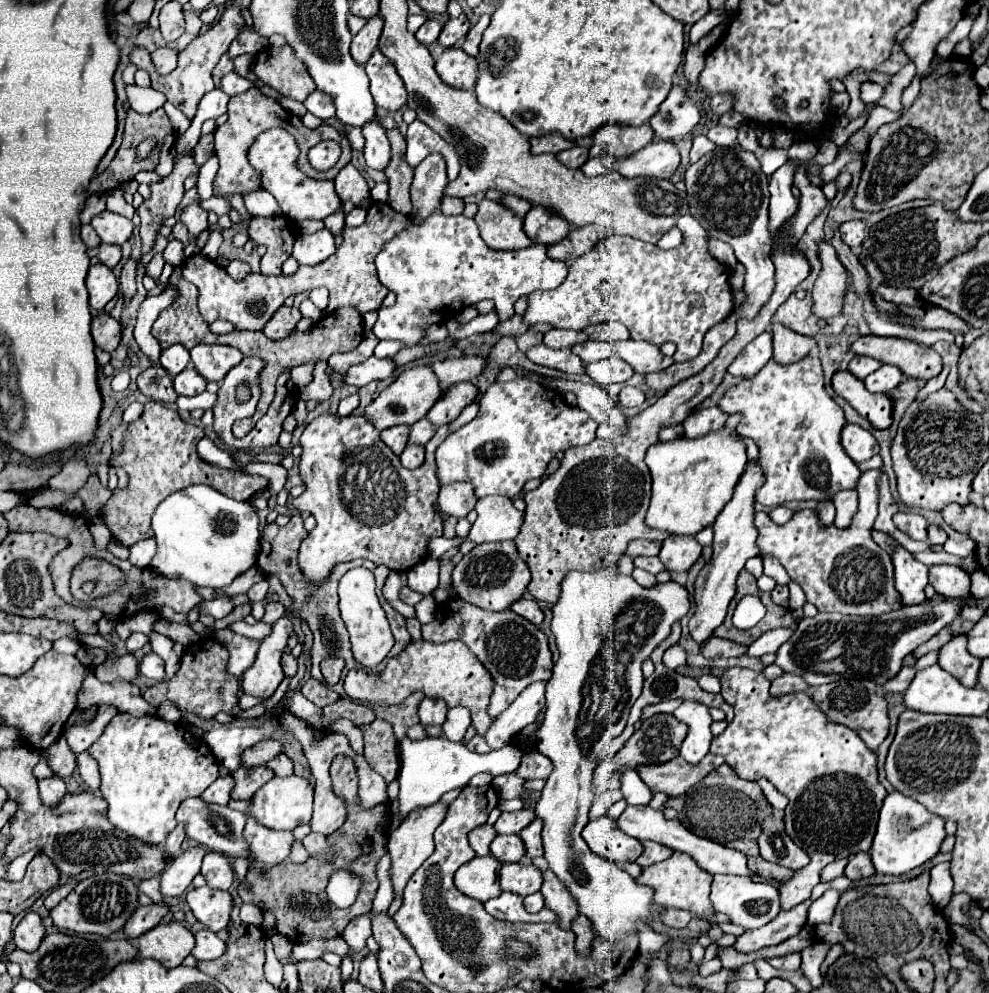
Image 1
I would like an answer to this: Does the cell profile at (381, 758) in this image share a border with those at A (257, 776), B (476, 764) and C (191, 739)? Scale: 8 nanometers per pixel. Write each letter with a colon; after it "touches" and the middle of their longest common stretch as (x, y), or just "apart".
A: apart
B: touches (398, 758)
C: apart

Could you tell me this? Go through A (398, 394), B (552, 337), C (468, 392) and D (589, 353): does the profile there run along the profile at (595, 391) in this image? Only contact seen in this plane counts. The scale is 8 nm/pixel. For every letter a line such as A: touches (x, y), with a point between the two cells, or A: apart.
A: apart
B: apart
C: apart
D: apart

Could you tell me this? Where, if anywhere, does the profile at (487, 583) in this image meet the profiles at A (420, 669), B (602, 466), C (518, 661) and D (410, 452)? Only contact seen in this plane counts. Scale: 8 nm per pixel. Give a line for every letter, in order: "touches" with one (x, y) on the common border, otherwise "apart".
A: apart
B: touches (524, 562)
C: touches (480, 607)
D: apart

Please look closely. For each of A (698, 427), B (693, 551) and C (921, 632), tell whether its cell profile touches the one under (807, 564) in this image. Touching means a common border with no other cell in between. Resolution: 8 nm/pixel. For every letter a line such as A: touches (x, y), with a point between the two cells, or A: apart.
A: apart
B: apart
C: touches (861, 615)

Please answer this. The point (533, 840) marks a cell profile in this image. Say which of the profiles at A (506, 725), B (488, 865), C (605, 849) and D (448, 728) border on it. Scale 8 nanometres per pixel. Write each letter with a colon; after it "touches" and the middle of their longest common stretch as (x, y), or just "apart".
A: apart
B: apart
C: apart
D: apart

